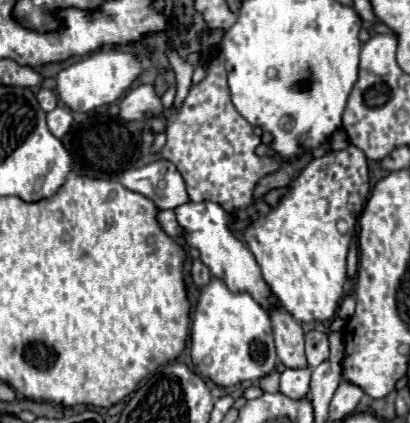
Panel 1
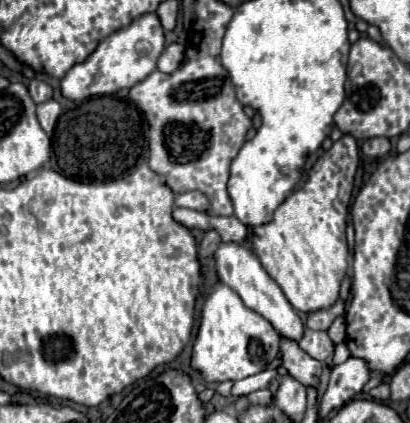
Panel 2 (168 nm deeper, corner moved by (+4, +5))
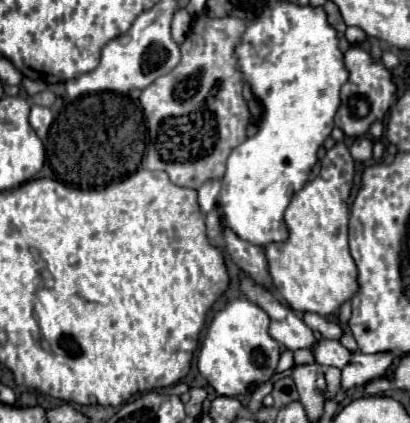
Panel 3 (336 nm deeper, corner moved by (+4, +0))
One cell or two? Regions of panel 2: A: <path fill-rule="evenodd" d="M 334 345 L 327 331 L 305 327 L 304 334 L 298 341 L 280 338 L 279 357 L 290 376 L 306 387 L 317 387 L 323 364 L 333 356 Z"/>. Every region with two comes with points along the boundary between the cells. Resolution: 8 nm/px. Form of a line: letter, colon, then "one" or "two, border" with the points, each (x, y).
A: two, border (297, 341), (311, 357), (323, 363)

